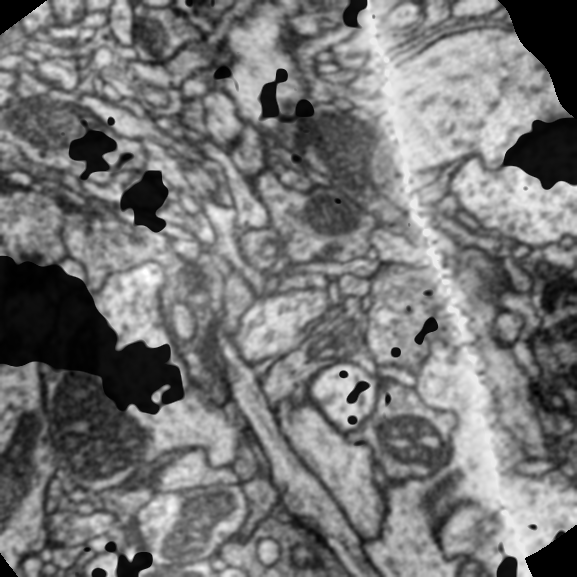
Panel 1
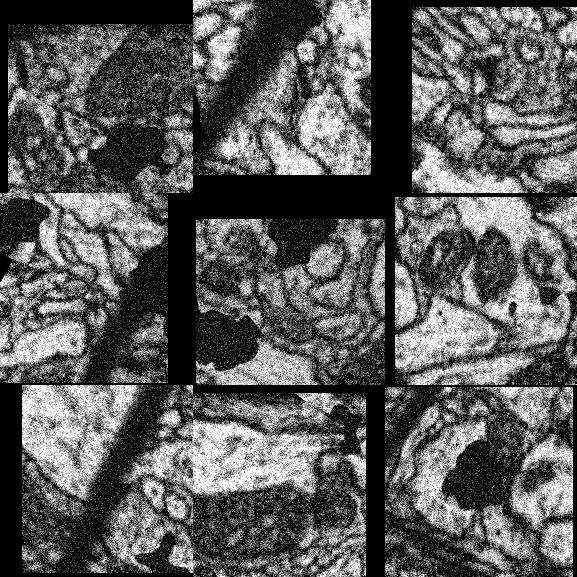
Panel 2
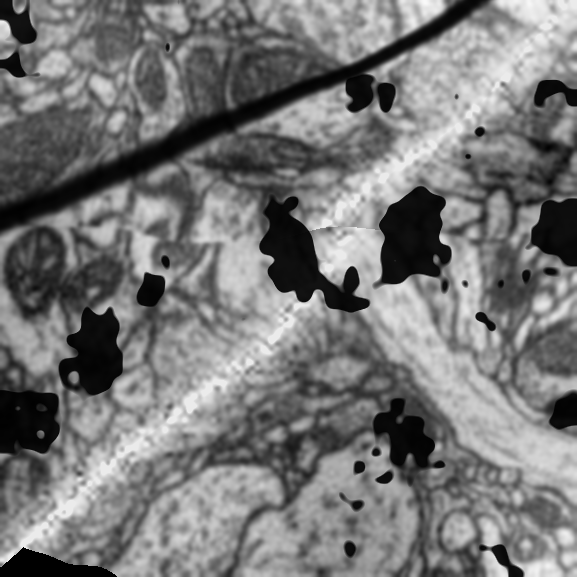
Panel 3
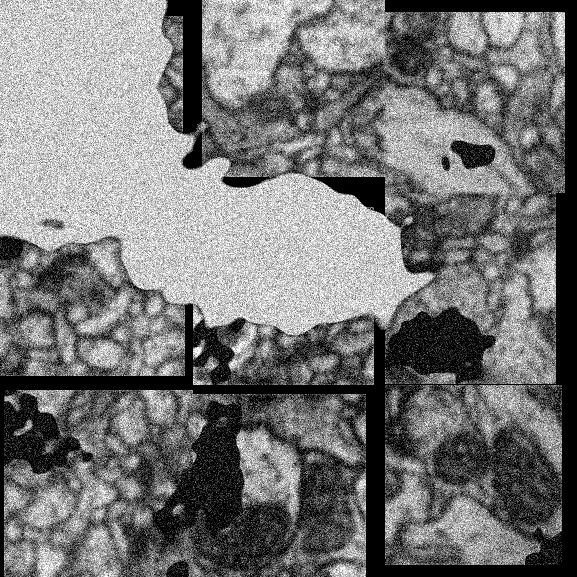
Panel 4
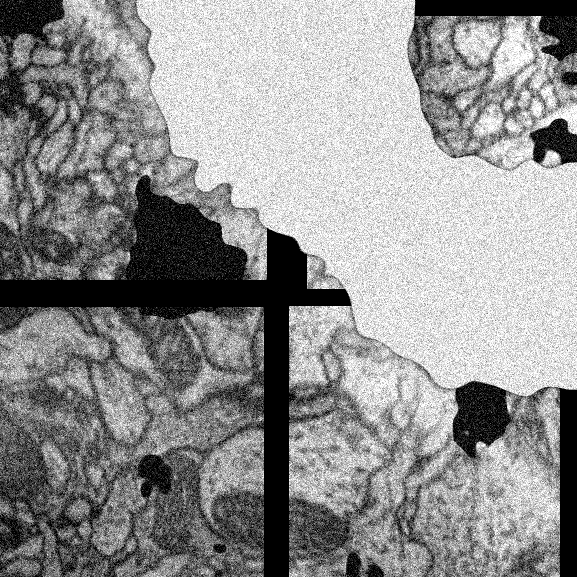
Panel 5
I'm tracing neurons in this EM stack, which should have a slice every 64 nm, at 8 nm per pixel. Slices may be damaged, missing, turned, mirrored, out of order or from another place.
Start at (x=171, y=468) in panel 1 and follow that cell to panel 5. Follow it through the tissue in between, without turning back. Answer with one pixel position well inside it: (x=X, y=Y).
(x=122, y=411)

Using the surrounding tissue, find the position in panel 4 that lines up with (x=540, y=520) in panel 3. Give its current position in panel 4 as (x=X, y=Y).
(x=409, y=51)

